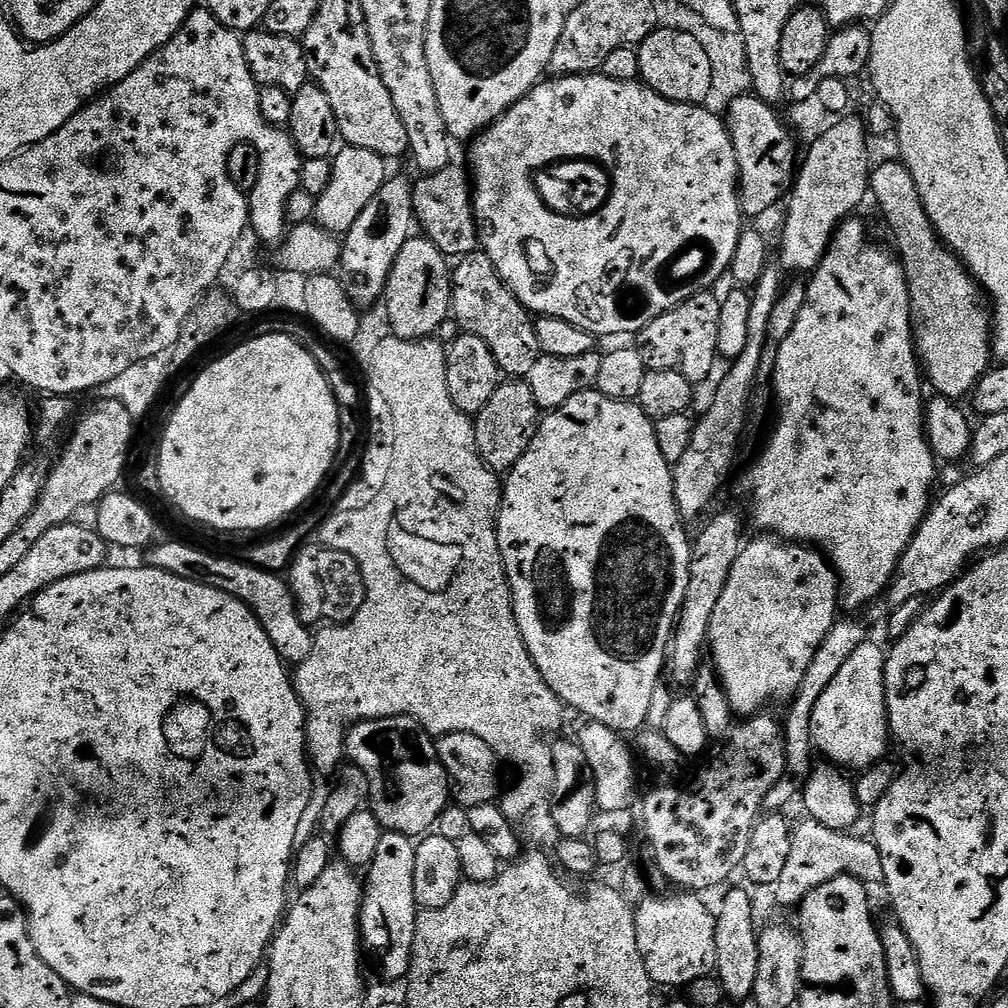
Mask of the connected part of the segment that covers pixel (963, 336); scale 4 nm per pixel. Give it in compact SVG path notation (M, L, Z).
M899 159L876 164L870 172L870 196L876 199L896 239L898 258L908 274L912 303L912 334L926 380L948 400L962 401L976 391L976 383L994 364L994 316L980 281L936 233L914 184L910 170Z

